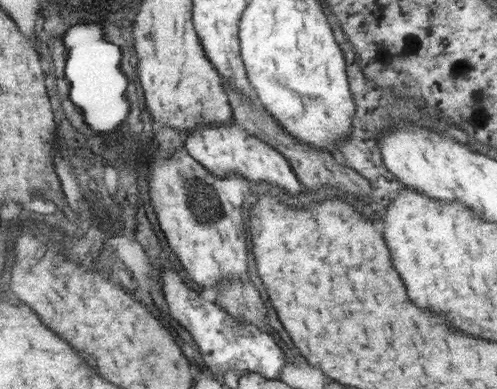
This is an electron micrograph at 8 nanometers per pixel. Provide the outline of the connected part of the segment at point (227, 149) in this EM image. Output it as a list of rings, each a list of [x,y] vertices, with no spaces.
[[[238,120],[234,121],[234,124],[212,124],[212,126],[196,128],[185,138],[187,150],[216,176],[228,176],[238,172],[246,176],[249,181],[263,181],[277,185],[289,195],[300,191],[300,181],[296,179],[297,174],[291,168],[291,162],[263,138],[248,132]]]

